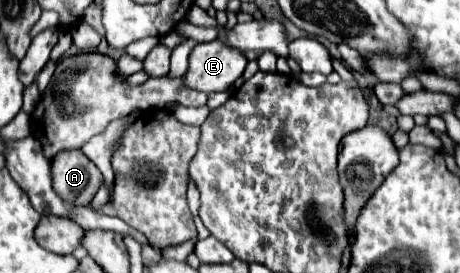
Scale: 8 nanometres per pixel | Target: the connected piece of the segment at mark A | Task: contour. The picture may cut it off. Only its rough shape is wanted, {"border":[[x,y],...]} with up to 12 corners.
{"border":[[80,150],[52,158],[52,186],[88,206],[100,170]]}

